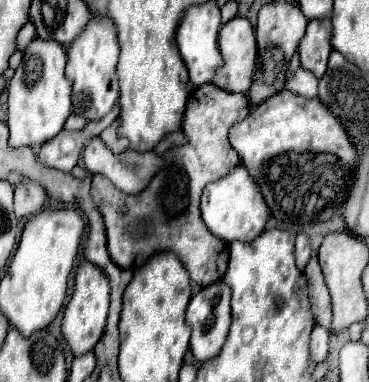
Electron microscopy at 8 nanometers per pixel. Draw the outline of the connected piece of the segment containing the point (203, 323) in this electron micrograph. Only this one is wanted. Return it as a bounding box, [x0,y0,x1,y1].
[187,280,231,362]

